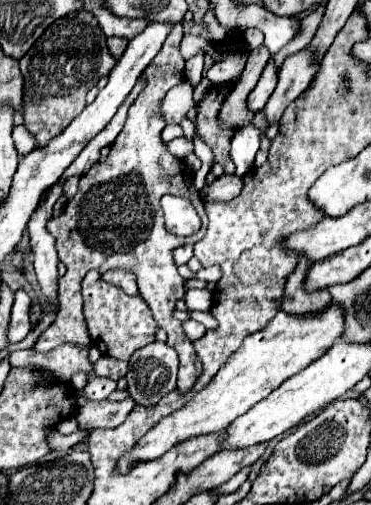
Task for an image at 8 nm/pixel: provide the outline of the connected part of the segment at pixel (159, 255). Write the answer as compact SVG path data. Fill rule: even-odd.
M177 23L173 27L173 31L169 33L169 37L165 39L159 55L151 61L151 67L145 69L145 77L147 77L147 87L143 89L143 93L135 99L135 103L131 105L129 113L127 113L127 121L125 121L125 127L123 131L119 133L119 137L115 139L115 145L111 147L111 153L107 155L107 161L105 163L95 163L79 181L79 191L77 195L67 201L65 205L65 211L63 215L59 217L53 217L49 221L49 233L57 239L57 253L59 253L59 261L65 263L67 267L67 273L65 277L59 279L59 313L57 313L57 319L55 323L45 329L45 333L41 333L41 337L37 339L35 343L35 349L39 353L49 353L51 349L59 347L59 345L65 345L65 343L73 343L73 345L89 345L89 333L85 329L85 319L83 319L83 313L81 313L81 281L85 277L87 271L95 269L99 273L105 273L109 269L129 269L137 275L137 283L139 283L139 293L143 295L143 299L149 303L151 311L153 311L153 317L157 321L157 325L161 329L167 331L169 339L167 339L167 345L173 347L177 353L179 353L179 379L177 379L177 389L181 395L189 393L191 387L195 385L197 377L203 373L203 367L201 367L201 361L199 357L195 355L195 349L191 345L191 339L185 335L183 327L179 321L173 319L173 311L177 307L177 301L183 299L185 295L185 287L183 287L183 277L179 275L177 271L177 265L175 265L175 259L173 259L173 249L181 247L181 245L195 245L203 235L205 231L201 229L197 235L191 235L191 237L177 237L177 235L171 235L165 231L165 221L163 221L163 211L161 211L161 197L165 193L171 193L171 195L187 195L189 193L189 171L185 167L185 163L181 159L177 159L175 155L171 155L165 147L165 143L161 141L161 131L165 127L165 119L163 119L163 113L161 113L161 101L165 97L165 93L177 85L179 81L185 81L185 75L183 75L183 69L185 69L185 61L179 53L179 43L181 43L181 37L183 37L183 27Z

